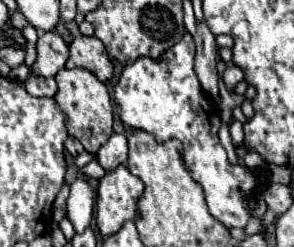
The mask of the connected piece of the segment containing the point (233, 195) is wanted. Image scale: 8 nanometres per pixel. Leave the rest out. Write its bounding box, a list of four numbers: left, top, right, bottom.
[114,33,262,227]

